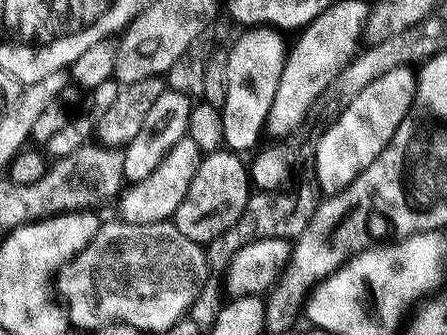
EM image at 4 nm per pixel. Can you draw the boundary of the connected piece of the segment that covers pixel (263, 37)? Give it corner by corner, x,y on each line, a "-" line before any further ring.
247,29
228,48
227,97
221,106
223,130
234,140
248,140
249,135
266,127
269,121
271,101
275,101
275,89
279,89
279,77
287,49
276,30

